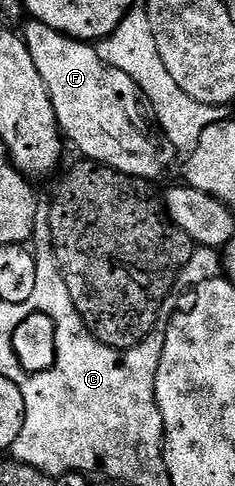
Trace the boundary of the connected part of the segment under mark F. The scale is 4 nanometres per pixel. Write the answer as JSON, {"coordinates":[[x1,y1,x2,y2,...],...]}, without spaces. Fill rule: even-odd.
{"coordinates":[[30,19,21,28,20,34,26,43,28,53,32,53,32,61,36,61,36,69,40,69,40,77,44,77,44,85,52,97,52,109,56,109,58,127,69,142,71,139,78,146,78,151,82,154,79,156,102,163,105,167,115,167,120,173,128,173,132,177,157,180,157,175,169,165,170,158,175,158,176,152,166,142,161,130,153,126,150,128,146,123,137,127,126,116,126,111,138,111,144,107,142,90,134,84,132,77,100,61,97,50,89,42,74,39,71,35,62,35,56,29,44,25,39,19]]}

